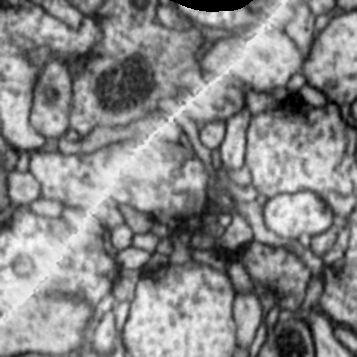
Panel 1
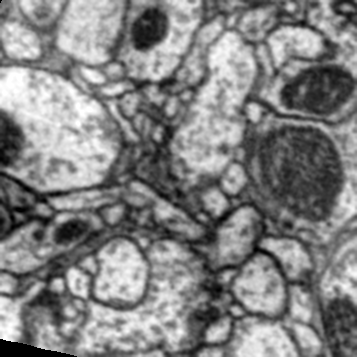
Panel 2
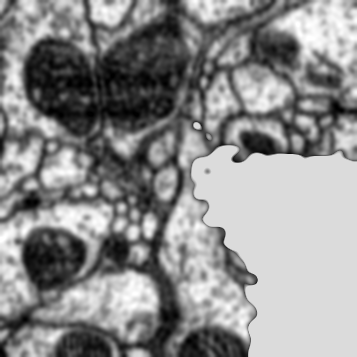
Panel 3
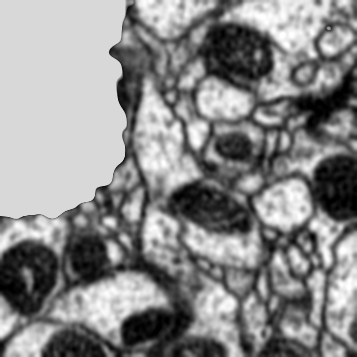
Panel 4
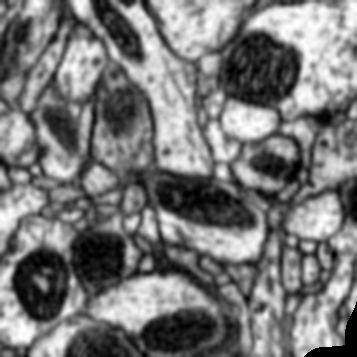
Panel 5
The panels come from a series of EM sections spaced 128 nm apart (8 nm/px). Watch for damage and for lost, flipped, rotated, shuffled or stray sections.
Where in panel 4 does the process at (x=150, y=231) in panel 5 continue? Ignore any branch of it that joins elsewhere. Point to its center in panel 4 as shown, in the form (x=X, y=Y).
(x=132, y=211)

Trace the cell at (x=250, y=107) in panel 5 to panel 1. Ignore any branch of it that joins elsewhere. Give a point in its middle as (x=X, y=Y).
(x=271, y=66)

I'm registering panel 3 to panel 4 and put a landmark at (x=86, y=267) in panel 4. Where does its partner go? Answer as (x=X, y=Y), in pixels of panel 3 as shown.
(x=109, y=261)

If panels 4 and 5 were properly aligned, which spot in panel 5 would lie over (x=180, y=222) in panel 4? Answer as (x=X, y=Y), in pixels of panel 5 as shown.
(x=201, y=229)

